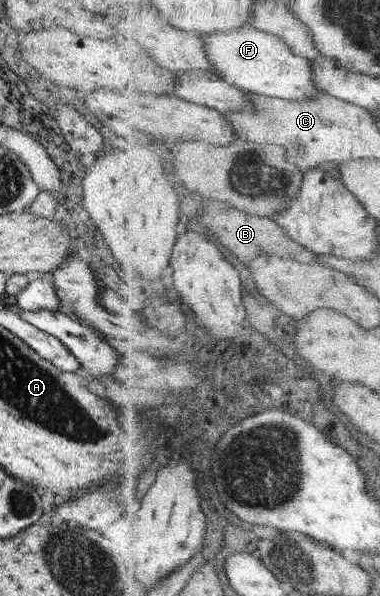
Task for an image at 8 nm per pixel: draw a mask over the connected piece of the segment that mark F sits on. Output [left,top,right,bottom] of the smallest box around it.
[205,25,322,100]

